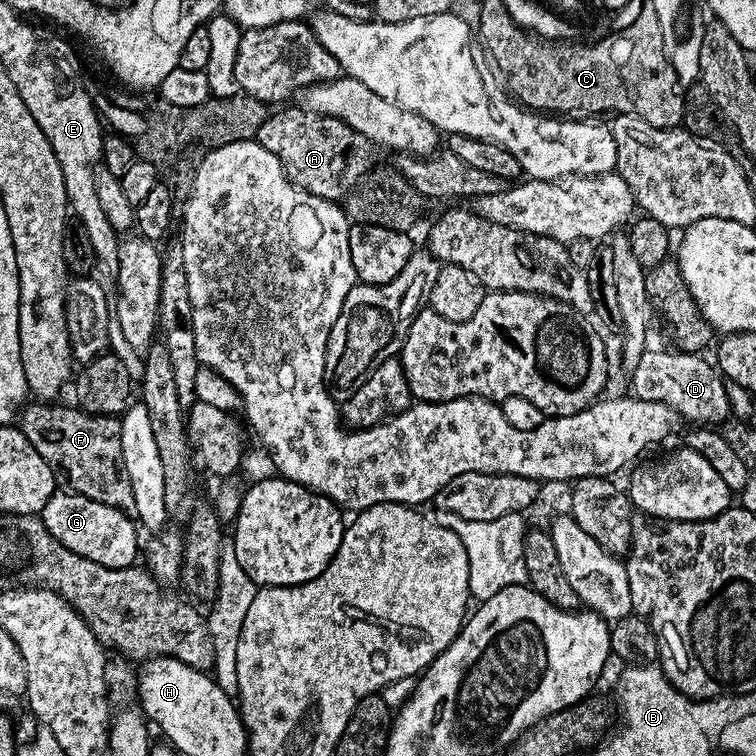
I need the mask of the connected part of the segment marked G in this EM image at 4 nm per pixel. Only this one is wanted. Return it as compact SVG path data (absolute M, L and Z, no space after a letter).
M58 490L38 515L49 534L58 538L66 550L74 550L74 554L82 554L82 558L90 558L90 562L111 568L130 568L137 563L136 551L139 548L141 551L142 540L140 544L136 537L137 521L127 512L74 492Z

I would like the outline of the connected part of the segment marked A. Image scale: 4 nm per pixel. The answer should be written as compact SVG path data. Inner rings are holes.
M303 106L295 107L284 108L281 112L269 111L266 122L262 122L262 126L258 126L256 140L263 148L270 150L270 154L274 154L274 158L278 158L284 175L288 177L290 182L294 182L302 190L323 200L343 201L354 185L367 172L373 171L372 151L374 151L374 145L372 141L367 140L362 134L358 134L358 130L354 130L349 124L338 118L318 114Z

